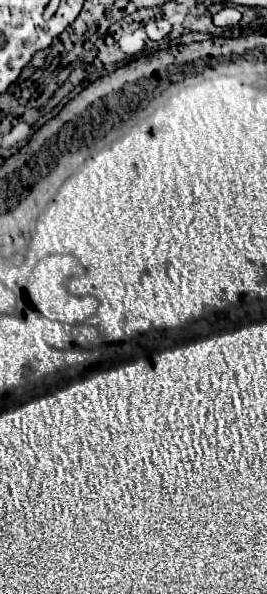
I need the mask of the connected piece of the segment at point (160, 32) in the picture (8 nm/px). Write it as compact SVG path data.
M158 19L158 21L152 21L152 23L146 25L146 35L148 35L148 39L152 39L152 41L160 41L160 39L166 37L170 31L172 31L172 25L170 25L166 19Z

